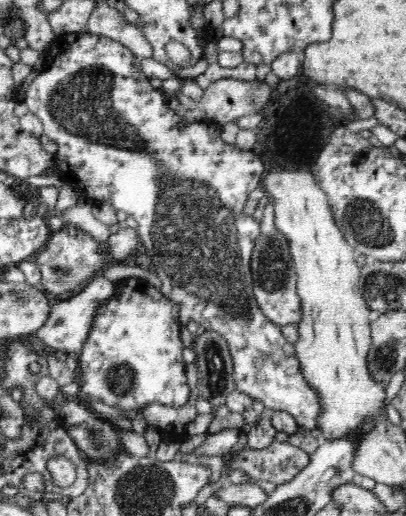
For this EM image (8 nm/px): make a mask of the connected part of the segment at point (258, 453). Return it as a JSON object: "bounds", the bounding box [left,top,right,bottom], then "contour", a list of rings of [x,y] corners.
{"bounds":[228,441,309,485],"contour":[[[274,441],[262,450],[248,446],[233,456],[228,470],[242,470],[252,479],[268,480],[276,485],[288,484],[308,464],[309,454],[289,441]]]}

